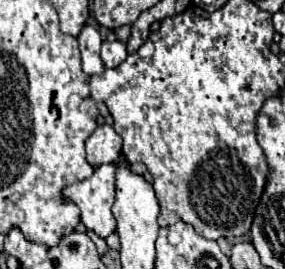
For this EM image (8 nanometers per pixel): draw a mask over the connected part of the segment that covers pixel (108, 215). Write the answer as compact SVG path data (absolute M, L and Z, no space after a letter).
M114 164L98 166L94 174L82 182L70 184L62 190L64 202L74 202L82 216L82 224L106 238L116 230L116 220L112 216L114 204Z

